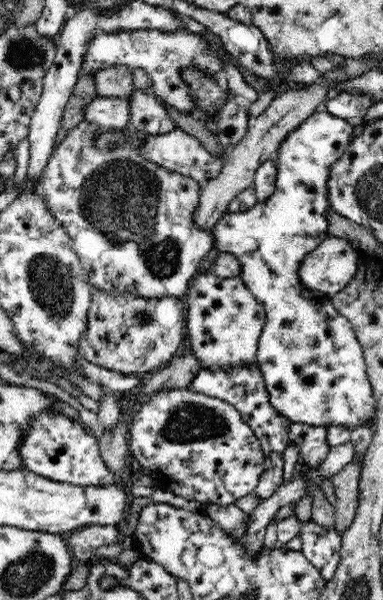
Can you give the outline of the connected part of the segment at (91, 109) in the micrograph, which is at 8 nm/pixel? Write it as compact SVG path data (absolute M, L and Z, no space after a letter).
M95 96L83 112L85 121L101 128L121 129L130 126L131 107L127 98L102 98Z

